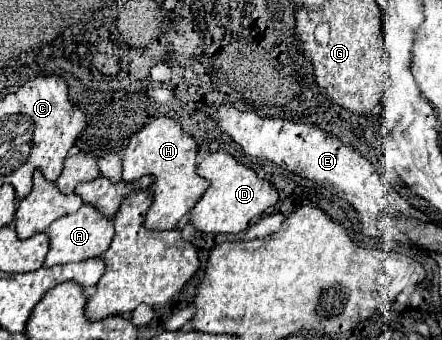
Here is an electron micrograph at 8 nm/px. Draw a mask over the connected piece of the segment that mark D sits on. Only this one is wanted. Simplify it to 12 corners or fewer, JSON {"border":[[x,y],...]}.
{"border":[[227,152],[197,170],[211,186],[191,210],[201,232],[239,234],[279,190]]}

